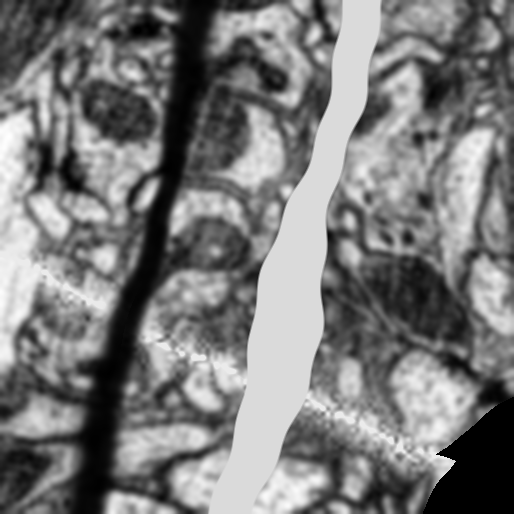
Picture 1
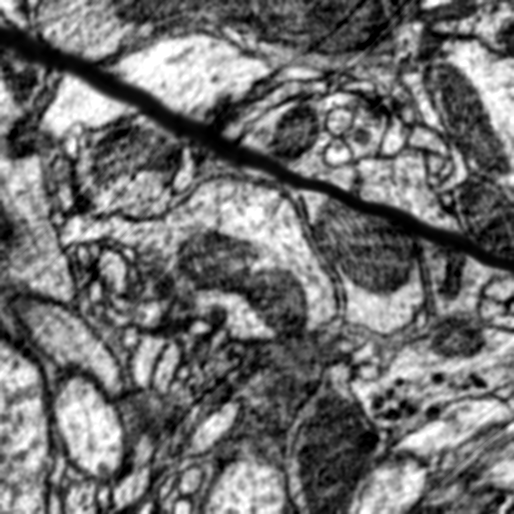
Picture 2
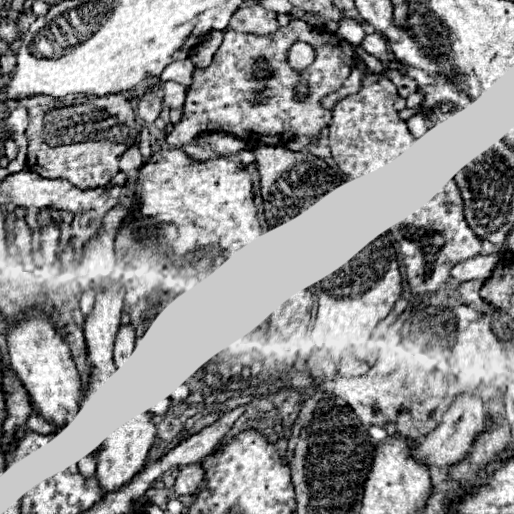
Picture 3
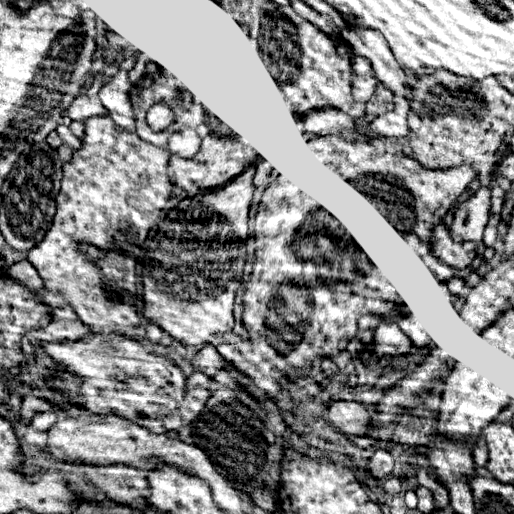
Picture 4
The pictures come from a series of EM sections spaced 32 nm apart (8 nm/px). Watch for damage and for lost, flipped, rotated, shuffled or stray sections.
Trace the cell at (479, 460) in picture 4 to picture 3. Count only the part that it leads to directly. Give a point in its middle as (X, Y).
(87, 464)

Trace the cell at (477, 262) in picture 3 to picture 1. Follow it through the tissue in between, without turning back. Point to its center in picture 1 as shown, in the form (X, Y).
(316, 32)

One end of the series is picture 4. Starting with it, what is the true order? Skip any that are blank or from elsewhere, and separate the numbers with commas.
4, 1, 2, 3

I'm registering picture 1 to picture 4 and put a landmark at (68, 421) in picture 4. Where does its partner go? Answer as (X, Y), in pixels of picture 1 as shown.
(467, 135)

